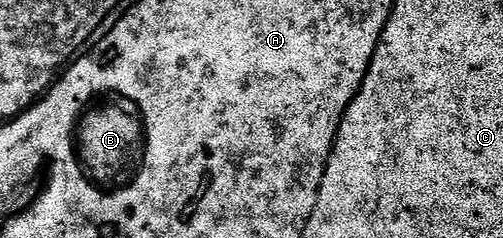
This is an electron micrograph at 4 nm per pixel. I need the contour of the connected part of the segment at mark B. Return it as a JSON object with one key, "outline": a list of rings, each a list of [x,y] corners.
{"outline":[[[94,105],[83,114],[76,132],[76,150],[79,160],[88,172],[91,180],[99,185],[114,185],[126,170],[131,170],[130,162],[139,158],[140,152],[144,147],[144,132],[142,129],[141,118],[133,110],[122,107],[98,107]]]}

